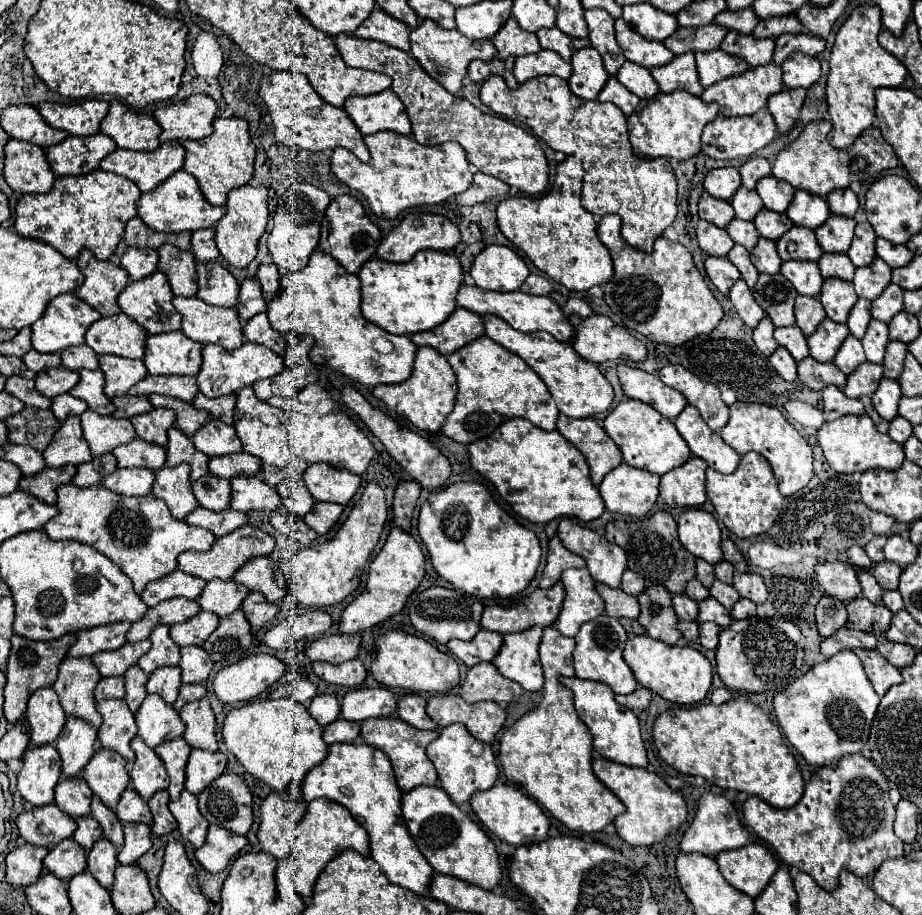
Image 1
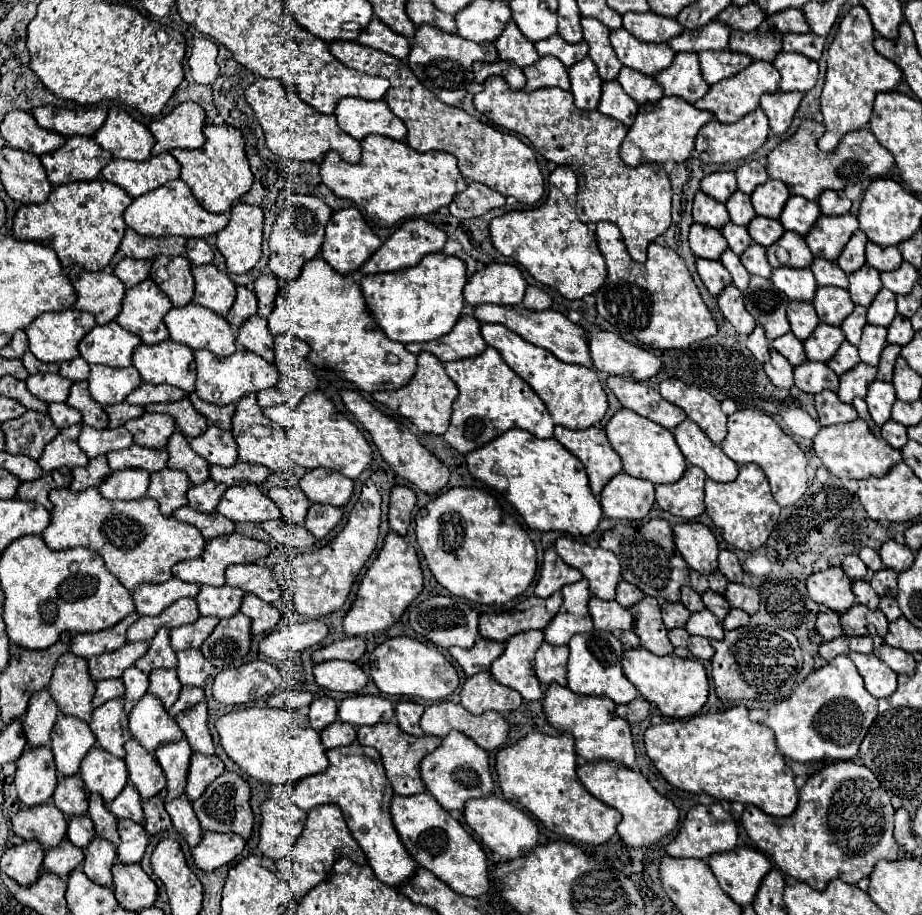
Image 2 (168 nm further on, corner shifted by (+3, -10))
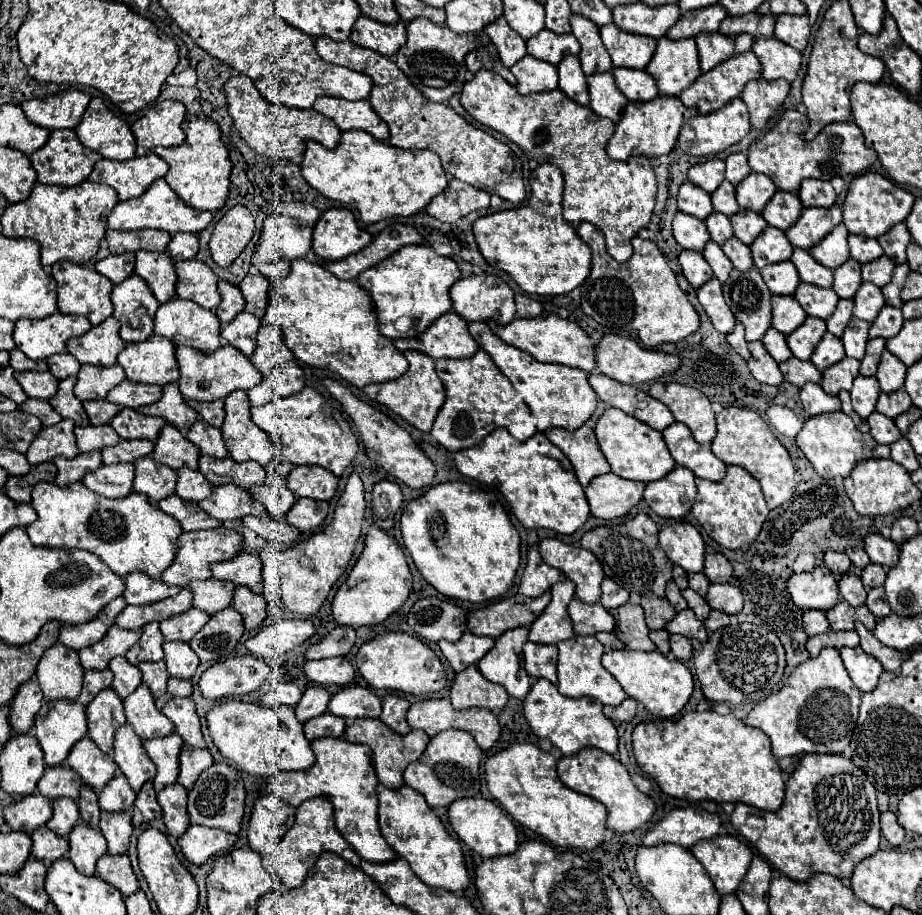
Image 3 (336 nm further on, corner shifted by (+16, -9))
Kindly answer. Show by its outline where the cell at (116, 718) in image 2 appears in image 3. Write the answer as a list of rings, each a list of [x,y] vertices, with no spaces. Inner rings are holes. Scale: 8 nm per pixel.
[[[112,689],[100,691],[90,705],[86,705],[88,737],[102,753],[112,753],[112,741],[118,727],[126,723],[122,701]]]

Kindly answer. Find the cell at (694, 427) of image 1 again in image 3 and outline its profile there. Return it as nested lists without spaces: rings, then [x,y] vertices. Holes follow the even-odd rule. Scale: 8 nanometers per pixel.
[[[674,421],[662,431],[662,435],[674,461],[682,467],[692,469],[696,477],[720,481],[726,475],[726,465],[710,451],[710,445],[696,443],[696,439],[684,423]]]

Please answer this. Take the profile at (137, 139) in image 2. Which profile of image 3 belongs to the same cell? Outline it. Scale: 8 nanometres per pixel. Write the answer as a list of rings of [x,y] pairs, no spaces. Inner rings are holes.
[[[100,97],[90,101],[76,135],[84,147],[96,149],[106,159],[132,159],[136,151],[128,123],[116,117]]]

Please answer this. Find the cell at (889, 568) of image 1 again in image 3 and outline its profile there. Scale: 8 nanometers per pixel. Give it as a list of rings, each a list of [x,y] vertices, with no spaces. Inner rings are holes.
[[[870,563],[868,567],[864,567],[864,569],[862,569],[860,577],[862,577],[862,583],[864,583],[864,587],[866,587],[866,589],[880,587],[880,585],[884,585],[886,569],[884,569],[884,567],[880,567],[880,565],[876,565],[876,563]]]

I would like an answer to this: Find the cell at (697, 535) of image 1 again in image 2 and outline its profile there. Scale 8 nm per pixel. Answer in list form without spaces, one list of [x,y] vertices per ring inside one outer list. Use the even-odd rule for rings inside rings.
[[[683,522],[673,526],[675,546],[689,564],[689,568],[699,574],[711,574],[717,570],[719,546],[713,532],[701,522]]]

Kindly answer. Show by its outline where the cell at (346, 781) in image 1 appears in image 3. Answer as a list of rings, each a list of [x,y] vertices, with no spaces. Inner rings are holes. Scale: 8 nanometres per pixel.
[[[324,737],[318,741],[312,741],[312,751],[316,755],[316,763],[306,771],[280,771],[276,773],[272,783],[272,793],[276,793],[280,799],[288,801],[288,805],[298,807],[306,799],[314,797],[326,797],[334,805],[334,819],[340,835],[350,843],[350,847],[368,863],[390,863],[396,859],[396,853],[392,847],[384,841],[380,829],[378,829],[378,797],[376,797],[376,785],[378,777],[372,767],[372,751],[368,745],[350,743],[344,739],[332,739]]]

